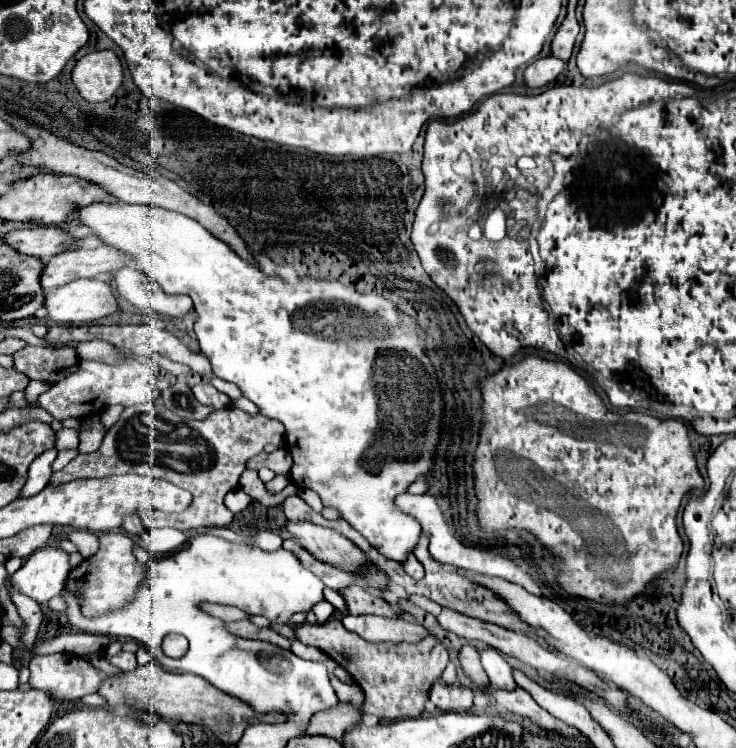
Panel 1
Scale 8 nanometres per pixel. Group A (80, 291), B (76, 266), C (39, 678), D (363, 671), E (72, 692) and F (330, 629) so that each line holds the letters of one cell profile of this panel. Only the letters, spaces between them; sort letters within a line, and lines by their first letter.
A
B
C E
D F

